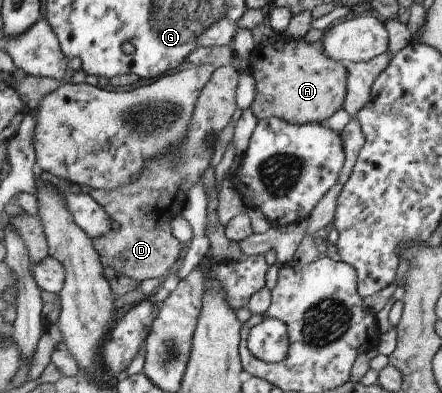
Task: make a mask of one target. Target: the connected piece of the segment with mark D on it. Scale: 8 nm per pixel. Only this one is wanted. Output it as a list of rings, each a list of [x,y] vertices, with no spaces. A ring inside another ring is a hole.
[[[234,64],[215,68],[192,106],[187,139],[183,139],[183,143],[179,143],[179,147],[175,149],[177,155],[163,155],[163,159],[145,163],[143,171],[139,171],[137,179],[133,179],[131,183],[115,187],[115,191],[93,195],[94,200],[119,227],[115,233],[107,233],[99,239],[91,240],[103,268],[109,266],[115,274],[138,282],[142,279],[158,279],[174,266],[173,263],[179,259],[182,244],[171,235],[169,223],[183,209],[185,192],[197,183],[199,175],[205,171],[211,159],[211,137],[217,135],[238,114],[236,87],[237,72]],[[175,157],[179,157],[177,163],[173,161]]]

